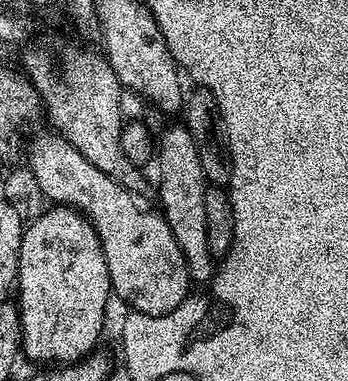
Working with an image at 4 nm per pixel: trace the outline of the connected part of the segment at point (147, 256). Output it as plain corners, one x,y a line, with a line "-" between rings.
39,135
31,144
25,147
26,166
30,168
41,193
47,201
55,205
73,207
80,210
94,225
102,243
102,251
105,253
106,264
109,268
112,292
116,298
123,299
134,311
145,313
146,316
165,316
173,312
180,304
187,301
191,289
191,279
188,277
188,265
172,230
169,229
166,219
158,212
147,211
141,206
128,191
119,186
91,161
87,161
73,145
66,142
62,135

